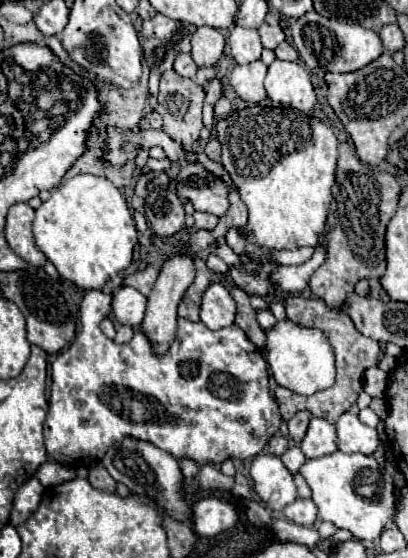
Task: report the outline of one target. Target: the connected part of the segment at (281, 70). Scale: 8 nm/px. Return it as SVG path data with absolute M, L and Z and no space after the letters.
M274 60L266 74L266 94L274 104L310 112L316 104L310 72L302 62Z

